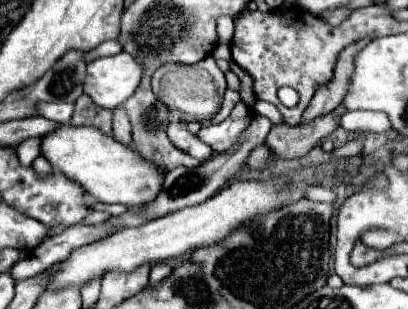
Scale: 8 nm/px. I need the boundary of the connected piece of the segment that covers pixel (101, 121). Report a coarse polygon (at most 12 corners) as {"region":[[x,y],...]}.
{"region":[[86,93],[74,103],[72,125],[92,125],[112,133],[112,111]]}

